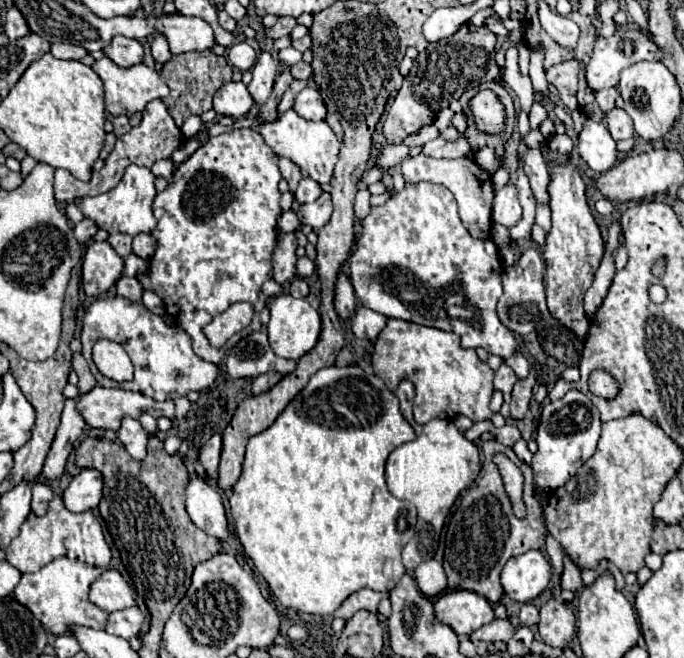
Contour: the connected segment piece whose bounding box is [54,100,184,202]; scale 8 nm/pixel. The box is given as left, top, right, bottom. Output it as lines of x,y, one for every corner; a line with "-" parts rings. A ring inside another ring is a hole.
152,100
152,102
144,108
144,112
142,112
142,122
140,122
136,128
132,128
130,132
118,136
114,150
110,152
110,156
108,156
106,162
104,162
104,168
102,168
100,172
92,172
92,180
90,180
90,182
80,182
80,180
74,178
68,170
60,170
60,168
56,170
56,180
54,180
56,200
58,200
58,202
72,202
72,200
80,200
80,198
84,198
84,196
96,196
96,194
108,192
108,190
112,190
112,188
120,182
120,178
122,178
126,166
138,164
138,166
150,168
156,160
160,160
160,158
170,158
170,154
172,154
182,142
184,142
184,136
182,136
180,128
174,124
174,120
170,118
170,114
168,114
164,102
162,102
162,100

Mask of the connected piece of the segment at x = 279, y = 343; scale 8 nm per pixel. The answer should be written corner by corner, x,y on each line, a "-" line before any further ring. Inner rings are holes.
280,294
270,302
270,322
268,322
268,338
276,356
300,360
312,346
316,346
322,330
320,312
314,310
306,298
292,298
290,294

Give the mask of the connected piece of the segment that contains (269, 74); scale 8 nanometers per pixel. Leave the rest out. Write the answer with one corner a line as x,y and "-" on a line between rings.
262,52
258,62
254,64
252,68
252,82
248,84
248,92
252,94
254,102
260,106
268,100
270,92
272,92
272,86
274,86
274,80
278,76
278,68
272,60
272,56
268,52

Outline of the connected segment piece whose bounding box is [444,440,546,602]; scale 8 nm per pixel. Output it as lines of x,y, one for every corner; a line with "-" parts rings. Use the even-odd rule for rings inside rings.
498,440
484,442
482,452
484,452
484,464
480,470
482,474
478,476
474,486
462,494
460,506
456,508
448,524
444,548
444,572
448,578
448,590
470,590
486,596
490,602
498,602
504,594
500,584
500,572
504,564
516,554
524,554
526,550
532,548
542,548
546,530
540,504
534,498
532,468
526,462
518,460
514,450
502,446
-
494,454
508,456
524,474
524,502
526,502
524,518
516,518
512,512
510,500
504,492
500,470
494,464

